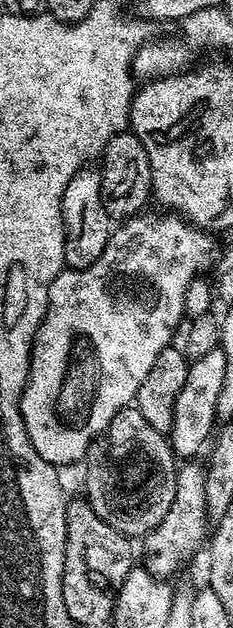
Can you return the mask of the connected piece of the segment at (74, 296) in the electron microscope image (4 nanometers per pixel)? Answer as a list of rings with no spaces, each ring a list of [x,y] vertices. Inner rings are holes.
[[[158,211],[122,221],[112,231],[101,258],[97,258],[93,266],[64,270],[51,284],[47,313],[35,331],[31,369],[27,372],[27,385],[23,387],[19,404],[93,404],[89,424],[79,432],[51,426],[53,432],[49,432],[49,436],[55,440],[55,448],[51,446],[45,454],[49,452],[47,456],[55,458],[56,466],[75,464],[78,460],[80,463],[91,441],[102,437],[116,414],[134,401],[141,382],[145,382],[145,374],[149,374],[153,362],[157,362],[157,354],[172,343],[171,335],[179,320],[184,319],[187,288],[215,260],[216,237],[212,233],[187,223],[181,216]]]

